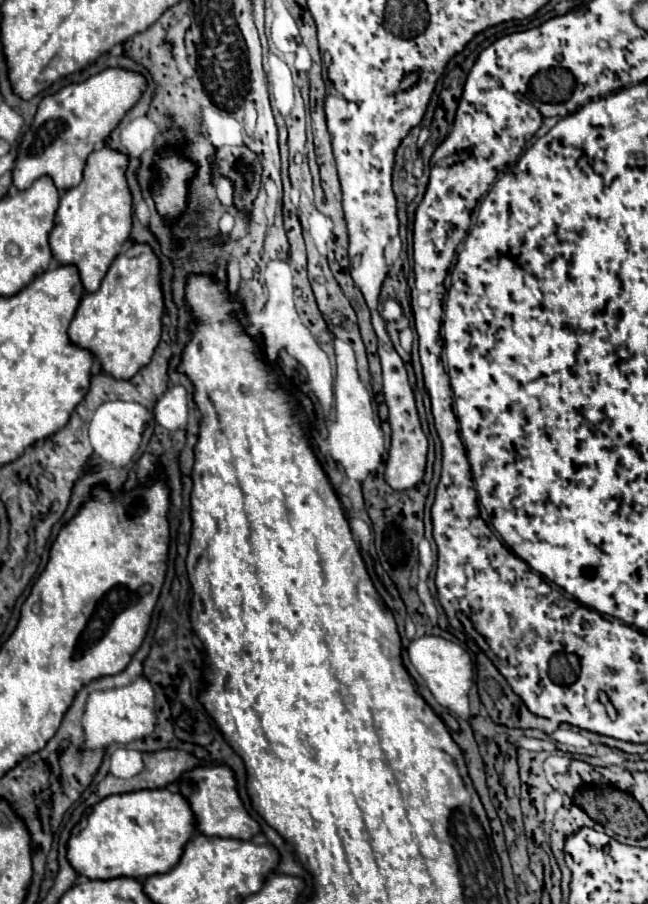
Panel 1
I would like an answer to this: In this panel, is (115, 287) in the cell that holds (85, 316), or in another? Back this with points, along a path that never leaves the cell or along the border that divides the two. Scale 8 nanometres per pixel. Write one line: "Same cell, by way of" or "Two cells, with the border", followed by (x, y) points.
Same cell, by way of (102, 319)

